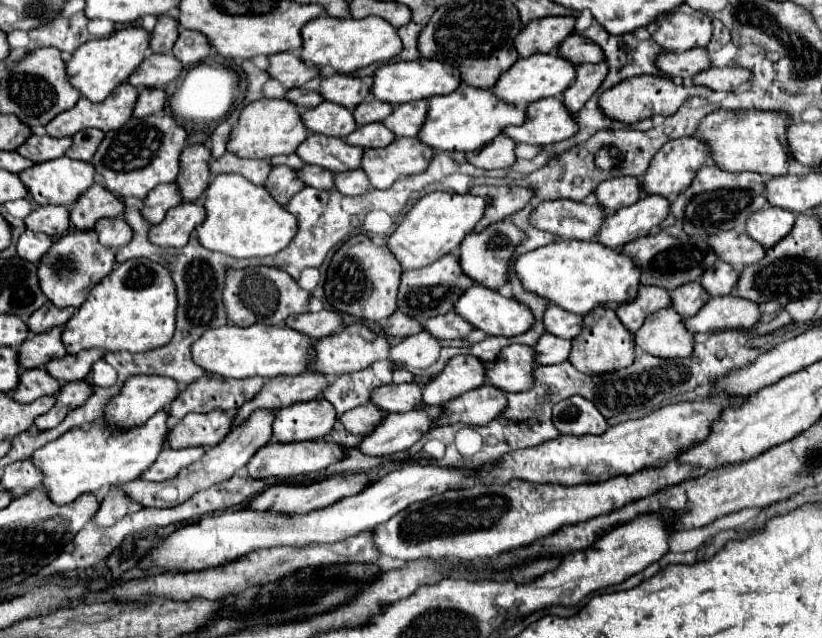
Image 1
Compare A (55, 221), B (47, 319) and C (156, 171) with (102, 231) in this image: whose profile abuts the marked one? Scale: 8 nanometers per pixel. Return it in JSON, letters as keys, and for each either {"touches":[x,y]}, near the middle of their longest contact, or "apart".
{"A":"apart","B":"apart","C":"apart"}

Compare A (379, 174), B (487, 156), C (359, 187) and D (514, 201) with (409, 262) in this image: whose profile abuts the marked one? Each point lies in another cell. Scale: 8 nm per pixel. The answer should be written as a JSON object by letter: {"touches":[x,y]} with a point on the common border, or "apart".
{"A":"apart","B":"apart","C":"apart","D":{"touches":[483,211]}}

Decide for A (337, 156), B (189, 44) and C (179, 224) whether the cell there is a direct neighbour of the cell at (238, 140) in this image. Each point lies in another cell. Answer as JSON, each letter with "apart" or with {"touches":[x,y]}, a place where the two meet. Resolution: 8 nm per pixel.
{"A":{"touches":[302,142]},"B":"apart","C":"apart"}

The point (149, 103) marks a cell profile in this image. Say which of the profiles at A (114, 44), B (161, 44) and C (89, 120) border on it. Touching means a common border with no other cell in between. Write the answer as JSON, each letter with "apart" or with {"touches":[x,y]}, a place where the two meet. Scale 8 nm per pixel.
{"A":"apart","B":"apart","C":{"touches":[135,103]}}

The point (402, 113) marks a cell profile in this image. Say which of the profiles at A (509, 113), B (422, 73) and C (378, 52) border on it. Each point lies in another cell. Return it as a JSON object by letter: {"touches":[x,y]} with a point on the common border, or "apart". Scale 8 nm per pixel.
{"A":{"touches":[425,118]},"B":{"touches":[410,101]},"C":"apart"}

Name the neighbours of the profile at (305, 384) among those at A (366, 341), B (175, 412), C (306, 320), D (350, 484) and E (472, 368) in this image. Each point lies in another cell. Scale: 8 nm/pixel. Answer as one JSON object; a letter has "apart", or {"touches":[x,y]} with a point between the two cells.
{"A":{"touches":[316,372]},"B":{"touches":[250,398]},"C":"apart","D":"apart","E":"apart"}

